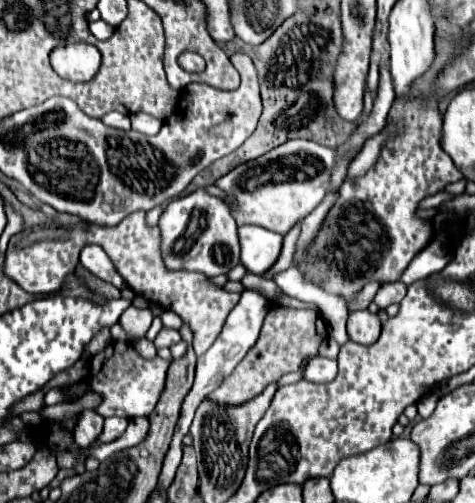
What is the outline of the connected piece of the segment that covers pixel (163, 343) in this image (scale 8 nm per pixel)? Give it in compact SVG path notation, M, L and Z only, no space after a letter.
M162 327L162 331L156 335L156 339L154 339L154 345L156 347L170 347L170 345L174 345L174 343L178 343L180 341L180 333L176 331L176 329L166 329L166 327Z

